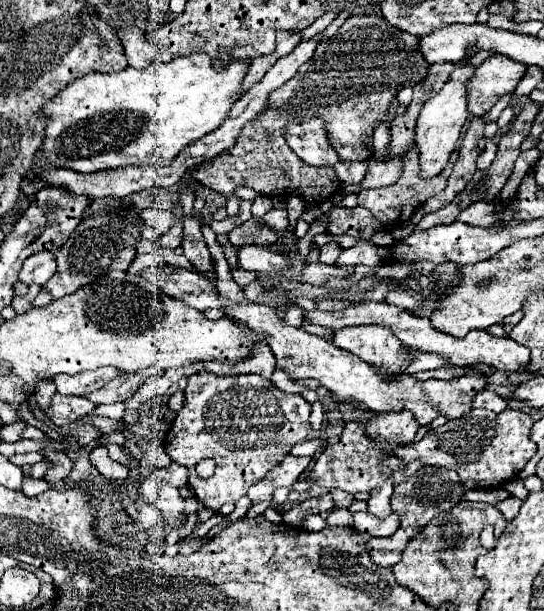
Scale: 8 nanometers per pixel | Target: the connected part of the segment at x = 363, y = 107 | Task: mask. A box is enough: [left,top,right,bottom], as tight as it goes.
[193,17,429,205]

